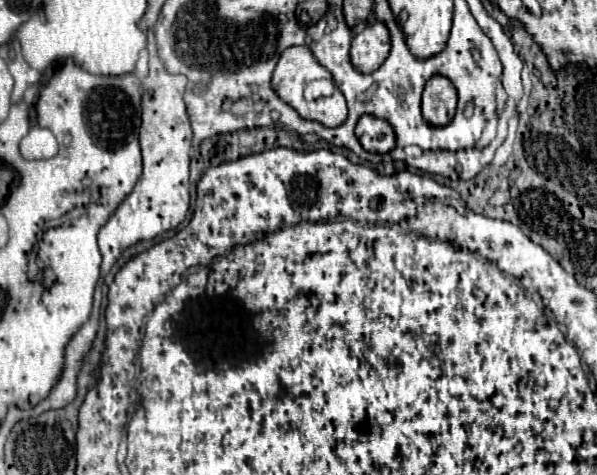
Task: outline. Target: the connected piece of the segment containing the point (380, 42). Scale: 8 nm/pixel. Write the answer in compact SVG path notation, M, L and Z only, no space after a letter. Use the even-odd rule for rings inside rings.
M384 23L368 25L352 39L350 63L360 73L376 71L390 53L390 35Z

